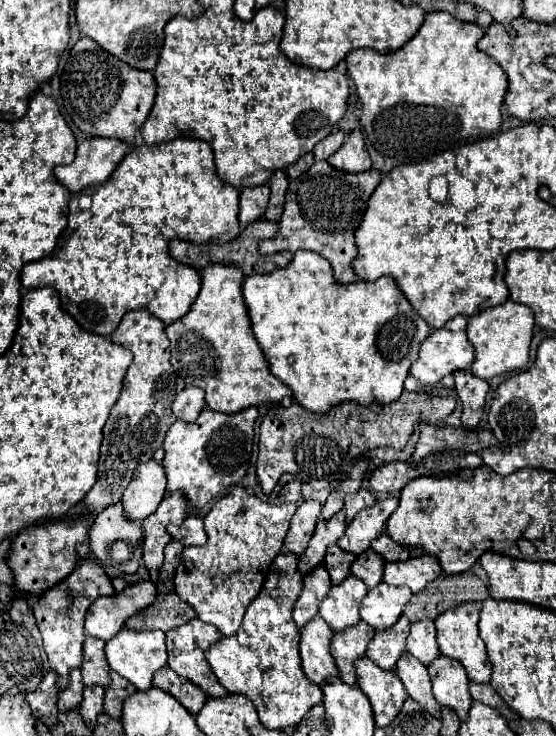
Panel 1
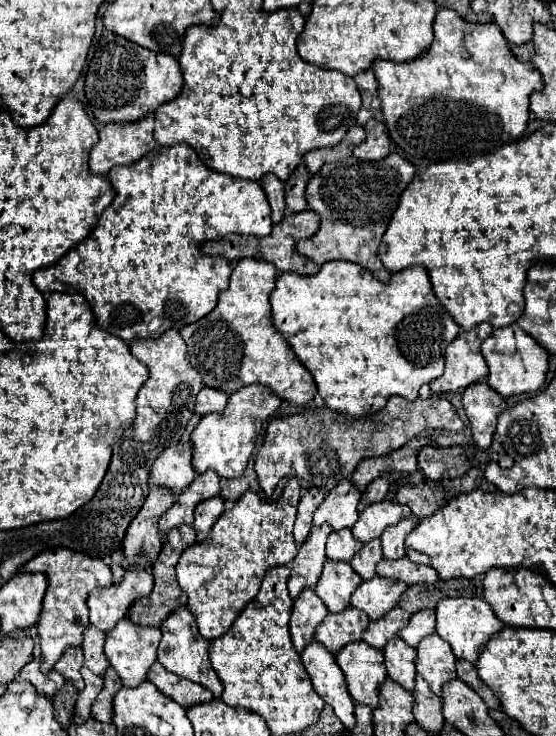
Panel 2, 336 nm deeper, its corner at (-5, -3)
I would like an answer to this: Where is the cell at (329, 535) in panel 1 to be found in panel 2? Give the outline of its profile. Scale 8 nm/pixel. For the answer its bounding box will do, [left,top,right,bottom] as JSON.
[314,481,362,531]

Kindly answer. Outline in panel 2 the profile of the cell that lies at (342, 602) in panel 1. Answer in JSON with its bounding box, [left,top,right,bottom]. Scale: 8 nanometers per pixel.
[316,561,360,613]

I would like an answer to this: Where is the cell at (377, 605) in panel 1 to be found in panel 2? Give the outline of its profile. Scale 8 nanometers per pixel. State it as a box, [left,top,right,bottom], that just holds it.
[352,575,408,619]

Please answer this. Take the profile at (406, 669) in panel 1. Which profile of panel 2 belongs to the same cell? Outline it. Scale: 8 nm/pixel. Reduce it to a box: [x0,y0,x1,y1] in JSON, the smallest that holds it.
[382,637,416,691]

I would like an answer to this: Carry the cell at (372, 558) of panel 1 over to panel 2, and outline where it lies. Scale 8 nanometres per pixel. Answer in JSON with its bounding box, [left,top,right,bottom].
[350,539,382,579]

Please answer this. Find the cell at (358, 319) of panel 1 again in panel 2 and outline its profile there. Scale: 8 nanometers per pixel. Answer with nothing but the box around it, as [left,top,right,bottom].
[270,261,460,417]

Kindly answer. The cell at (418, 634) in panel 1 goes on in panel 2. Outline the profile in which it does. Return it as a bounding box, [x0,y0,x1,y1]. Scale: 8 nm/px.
[398,609,436,647]

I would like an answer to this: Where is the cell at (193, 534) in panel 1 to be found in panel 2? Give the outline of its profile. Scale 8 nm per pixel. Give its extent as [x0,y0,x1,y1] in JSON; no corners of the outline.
[194,497,224,541]

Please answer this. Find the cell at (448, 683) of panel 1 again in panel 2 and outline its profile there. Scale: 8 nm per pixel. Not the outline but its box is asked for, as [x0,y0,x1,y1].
[416,633,456,695]

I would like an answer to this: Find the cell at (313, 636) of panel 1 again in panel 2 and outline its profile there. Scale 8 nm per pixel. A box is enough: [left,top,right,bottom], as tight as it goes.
[290,589,328,653]

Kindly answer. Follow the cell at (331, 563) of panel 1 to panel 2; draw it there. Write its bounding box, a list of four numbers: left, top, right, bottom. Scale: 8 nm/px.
[326,529,362,561]

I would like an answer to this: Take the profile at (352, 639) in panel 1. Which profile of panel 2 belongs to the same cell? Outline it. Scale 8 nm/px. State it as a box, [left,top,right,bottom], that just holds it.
[314,607,370,653]

